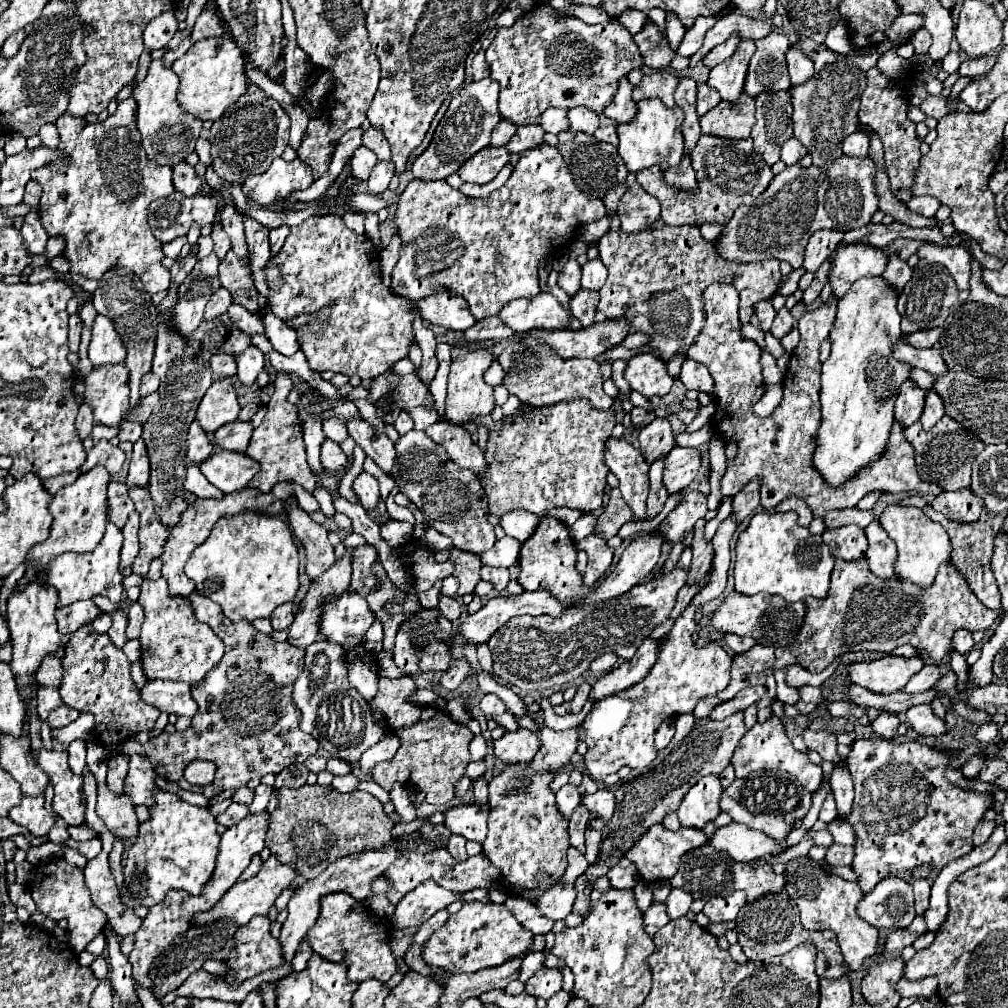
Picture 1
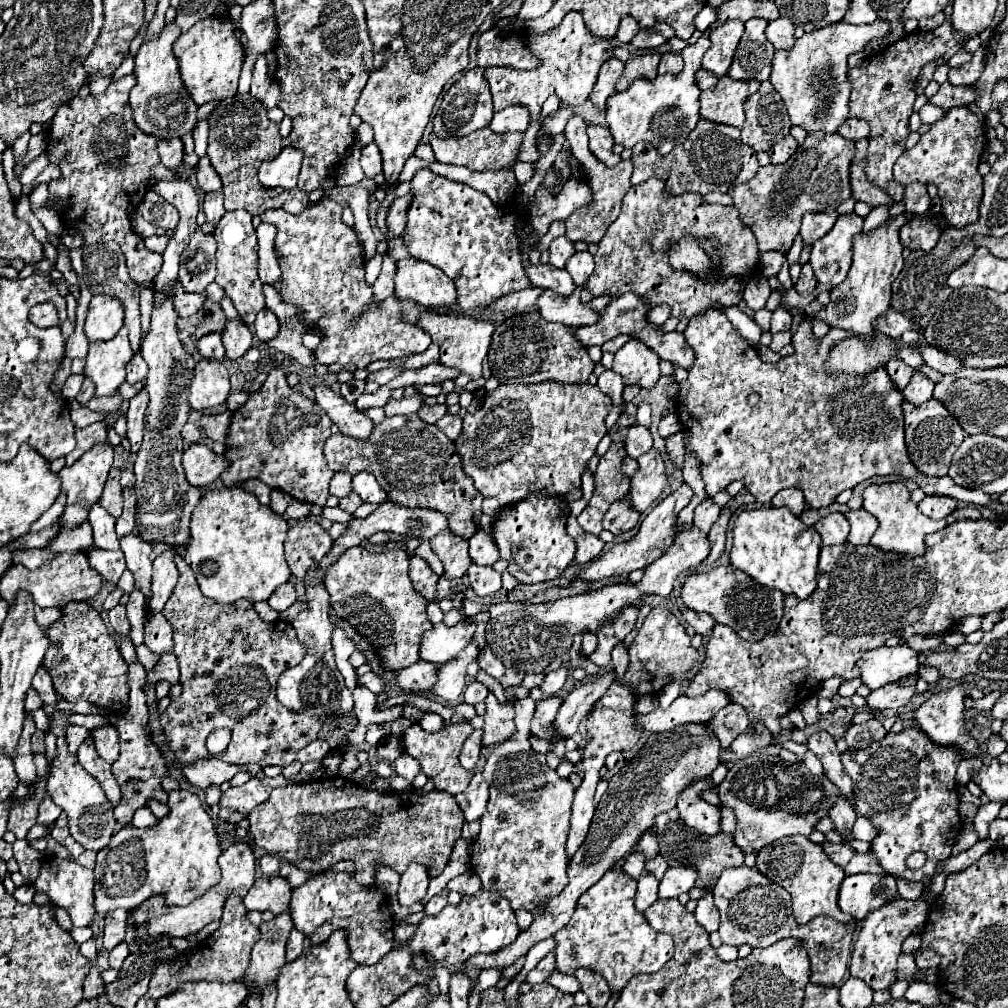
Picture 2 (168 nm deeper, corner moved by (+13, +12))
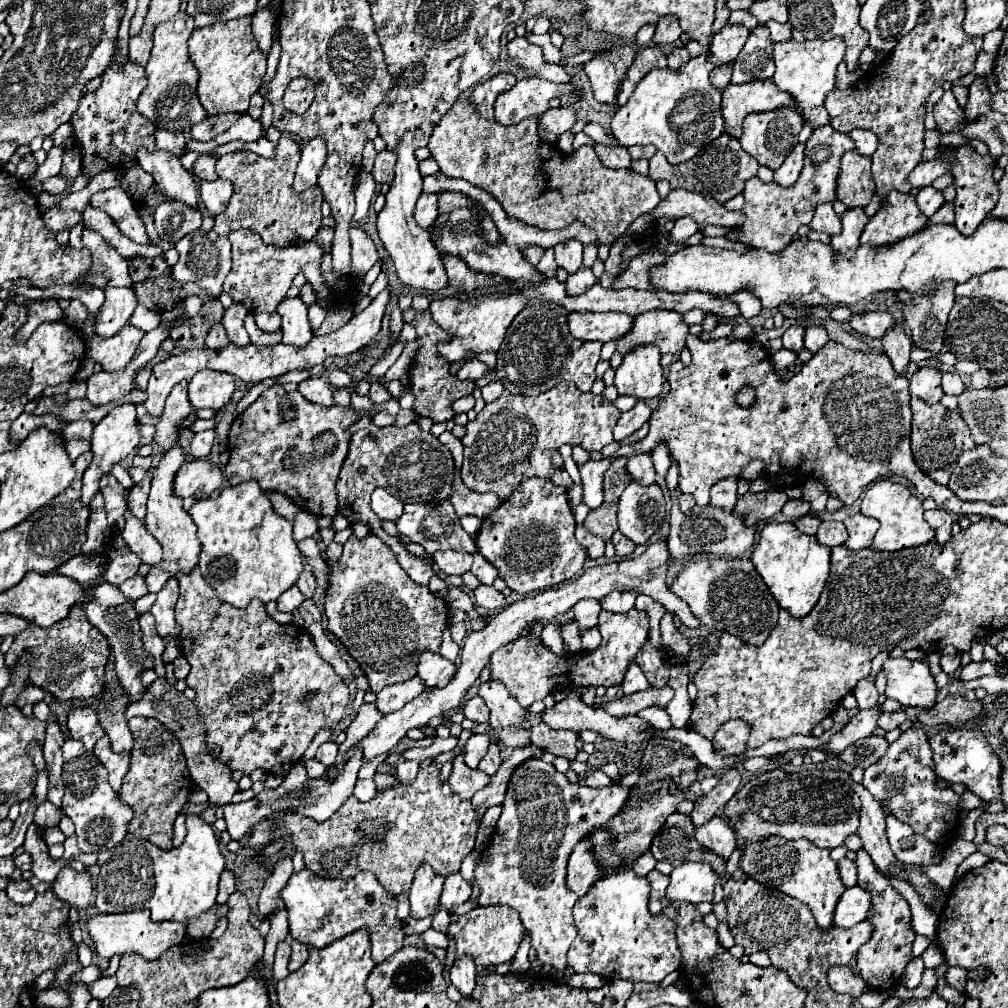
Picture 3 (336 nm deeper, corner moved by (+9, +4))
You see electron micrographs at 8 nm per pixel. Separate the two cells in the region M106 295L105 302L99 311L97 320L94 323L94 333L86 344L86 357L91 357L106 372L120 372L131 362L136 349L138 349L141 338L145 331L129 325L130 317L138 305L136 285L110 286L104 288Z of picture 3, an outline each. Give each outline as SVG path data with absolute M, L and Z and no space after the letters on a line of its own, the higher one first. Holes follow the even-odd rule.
M136 285L110 286L104 288L105 302L94 323L94 333L101 337L113 337L125 325L138 305Z
M125 325L113 337L93 335L86 344L86 357L91 357L106 372L120 372L131 362L145 331Z

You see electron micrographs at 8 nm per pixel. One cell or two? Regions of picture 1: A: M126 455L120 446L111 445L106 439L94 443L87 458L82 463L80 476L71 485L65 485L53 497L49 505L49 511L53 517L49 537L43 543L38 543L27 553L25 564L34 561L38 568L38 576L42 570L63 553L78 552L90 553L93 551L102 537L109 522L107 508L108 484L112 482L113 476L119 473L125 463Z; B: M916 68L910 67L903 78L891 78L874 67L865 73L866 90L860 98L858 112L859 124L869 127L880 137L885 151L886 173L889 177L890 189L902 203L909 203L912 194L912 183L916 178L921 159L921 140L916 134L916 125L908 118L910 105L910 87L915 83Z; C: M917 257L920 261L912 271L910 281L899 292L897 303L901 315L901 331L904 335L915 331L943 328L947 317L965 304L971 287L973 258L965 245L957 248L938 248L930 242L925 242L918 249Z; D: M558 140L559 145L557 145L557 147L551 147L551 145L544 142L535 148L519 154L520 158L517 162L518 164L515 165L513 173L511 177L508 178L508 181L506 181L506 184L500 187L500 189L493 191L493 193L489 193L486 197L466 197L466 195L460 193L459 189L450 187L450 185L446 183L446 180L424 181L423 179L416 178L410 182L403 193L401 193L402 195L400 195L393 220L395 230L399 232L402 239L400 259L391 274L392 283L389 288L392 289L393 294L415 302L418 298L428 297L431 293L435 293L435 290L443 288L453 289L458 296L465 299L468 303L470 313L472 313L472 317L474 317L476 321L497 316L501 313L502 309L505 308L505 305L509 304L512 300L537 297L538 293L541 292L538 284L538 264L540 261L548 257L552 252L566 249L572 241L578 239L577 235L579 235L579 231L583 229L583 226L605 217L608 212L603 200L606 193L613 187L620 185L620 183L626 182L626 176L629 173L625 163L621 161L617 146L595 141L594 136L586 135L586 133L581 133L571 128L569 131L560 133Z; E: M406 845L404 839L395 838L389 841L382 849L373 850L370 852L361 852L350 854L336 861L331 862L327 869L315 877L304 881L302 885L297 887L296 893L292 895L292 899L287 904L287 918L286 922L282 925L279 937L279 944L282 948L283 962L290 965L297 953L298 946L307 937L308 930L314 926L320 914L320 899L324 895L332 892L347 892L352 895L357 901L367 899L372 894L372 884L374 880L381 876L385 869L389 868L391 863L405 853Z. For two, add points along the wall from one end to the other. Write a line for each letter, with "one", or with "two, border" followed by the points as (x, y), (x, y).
A: two, border (80, 473), (85, 472), (95, 464), (101, 464), (112, 476)
B: one
C: two, border (920, 260), (924, 259), (943, 264), (951, 274), (954, 283), (960, 289), (968, 291)
D: two, border (557, 147), (575, 182), (588, 194), (598, 196), (602, 200)
E: one

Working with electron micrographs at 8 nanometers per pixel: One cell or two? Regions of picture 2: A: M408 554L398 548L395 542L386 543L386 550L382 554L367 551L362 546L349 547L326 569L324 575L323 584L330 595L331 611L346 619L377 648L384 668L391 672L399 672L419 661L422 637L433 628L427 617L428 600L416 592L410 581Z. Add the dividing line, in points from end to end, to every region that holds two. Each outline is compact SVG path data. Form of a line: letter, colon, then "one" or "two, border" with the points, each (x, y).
A: one

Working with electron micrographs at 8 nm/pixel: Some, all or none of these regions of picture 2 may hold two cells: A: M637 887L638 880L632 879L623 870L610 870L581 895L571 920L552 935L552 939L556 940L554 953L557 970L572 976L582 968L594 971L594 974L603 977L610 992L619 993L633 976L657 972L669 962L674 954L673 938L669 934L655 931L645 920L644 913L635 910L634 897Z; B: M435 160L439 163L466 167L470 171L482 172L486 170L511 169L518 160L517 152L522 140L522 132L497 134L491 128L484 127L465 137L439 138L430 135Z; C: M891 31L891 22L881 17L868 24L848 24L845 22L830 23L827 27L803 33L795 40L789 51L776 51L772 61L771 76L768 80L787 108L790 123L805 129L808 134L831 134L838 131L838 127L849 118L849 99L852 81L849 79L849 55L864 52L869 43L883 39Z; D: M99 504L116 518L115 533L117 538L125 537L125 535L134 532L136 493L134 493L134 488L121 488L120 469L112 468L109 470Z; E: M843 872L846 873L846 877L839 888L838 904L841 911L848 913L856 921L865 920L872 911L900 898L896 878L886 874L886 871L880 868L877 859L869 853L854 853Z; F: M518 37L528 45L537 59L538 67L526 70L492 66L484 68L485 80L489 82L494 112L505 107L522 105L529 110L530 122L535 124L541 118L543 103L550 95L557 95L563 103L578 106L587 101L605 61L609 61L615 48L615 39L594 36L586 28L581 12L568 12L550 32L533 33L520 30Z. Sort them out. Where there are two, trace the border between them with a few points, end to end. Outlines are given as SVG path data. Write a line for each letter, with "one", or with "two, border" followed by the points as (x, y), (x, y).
A: one
B: one
C: one
D: two, border (122, 489), (122, 509), (115, 517)
E: two, border (886, 874), (858, 872), (846, 876)
F: one

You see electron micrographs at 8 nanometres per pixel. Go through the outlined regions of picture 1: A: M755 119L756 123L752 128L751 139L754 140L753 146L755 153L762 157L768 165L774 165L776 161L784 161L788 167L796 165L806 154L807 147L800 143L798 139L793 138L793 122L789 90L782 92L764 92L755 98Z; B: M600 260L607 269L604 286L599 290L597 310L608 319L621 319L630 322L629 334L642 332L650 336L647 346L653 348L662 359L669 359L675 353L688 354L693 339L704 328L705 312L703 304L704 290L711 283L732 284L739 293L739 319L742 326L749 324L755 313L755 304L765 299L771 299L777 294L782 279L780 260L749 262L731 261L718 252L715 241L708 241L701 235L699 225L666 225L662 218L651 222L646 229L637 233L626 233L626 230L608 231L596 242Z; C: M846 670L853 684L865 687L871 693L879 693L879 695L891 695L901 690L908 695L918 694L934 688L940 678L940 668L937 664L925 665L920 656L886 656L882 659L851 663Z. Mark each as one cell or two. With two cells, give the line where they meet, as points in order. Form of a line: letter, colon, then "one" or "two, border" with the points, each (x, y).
A: two, border (793, 138), (788, 139), (780, 147), (781, 159)
B: one
C: two, border (924, 664), (912, 677), (900, 689)

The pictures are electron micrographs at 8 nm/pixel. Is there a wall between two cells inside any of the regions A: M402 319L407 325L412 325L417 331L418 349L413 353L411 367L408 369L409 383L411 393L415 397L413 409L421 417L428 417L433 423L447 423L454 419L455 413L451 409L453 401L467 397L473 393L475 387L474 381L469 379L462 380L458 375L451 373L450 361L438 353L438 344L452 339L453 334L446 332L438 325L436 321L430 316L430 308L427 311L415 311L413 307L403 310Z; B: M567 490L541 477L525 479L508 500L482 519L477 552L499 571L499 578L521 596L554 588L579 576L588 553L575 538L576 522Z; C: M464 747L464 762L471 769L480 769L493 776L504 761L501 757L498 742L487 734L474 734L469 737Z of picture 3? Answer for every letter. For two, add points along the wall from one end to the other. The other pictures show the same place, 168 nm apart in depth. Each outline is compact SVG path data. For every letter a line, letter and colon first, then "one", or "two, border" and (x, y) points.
A: one
B: one
C: two, border (493, 739), (485, 754), (476, 768)

